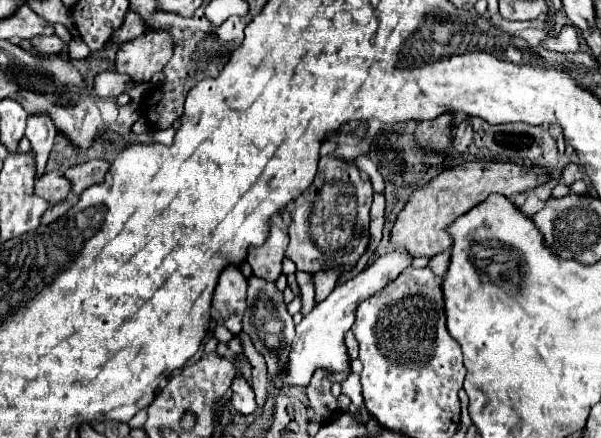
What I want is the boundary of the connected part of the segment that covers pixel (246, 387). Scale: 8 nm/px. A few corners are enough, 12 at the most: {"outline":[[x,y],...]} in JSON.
{"outline":[[238,375],[230,391],[232,407],[242,415],[256,411],[250,383]]}

